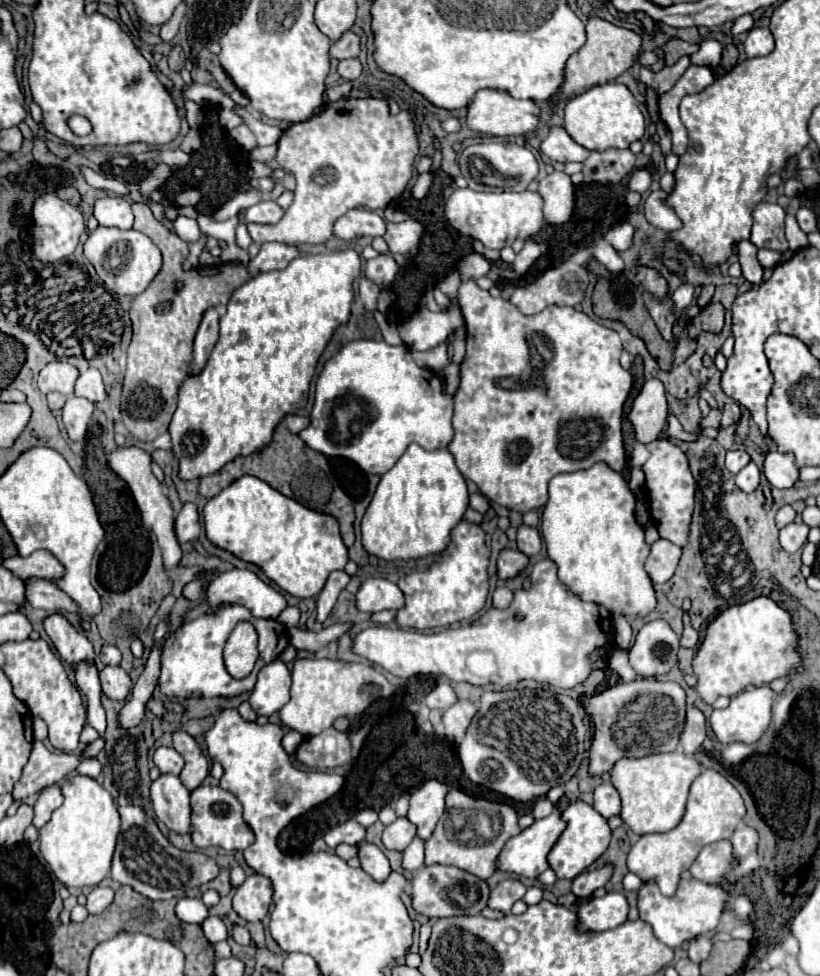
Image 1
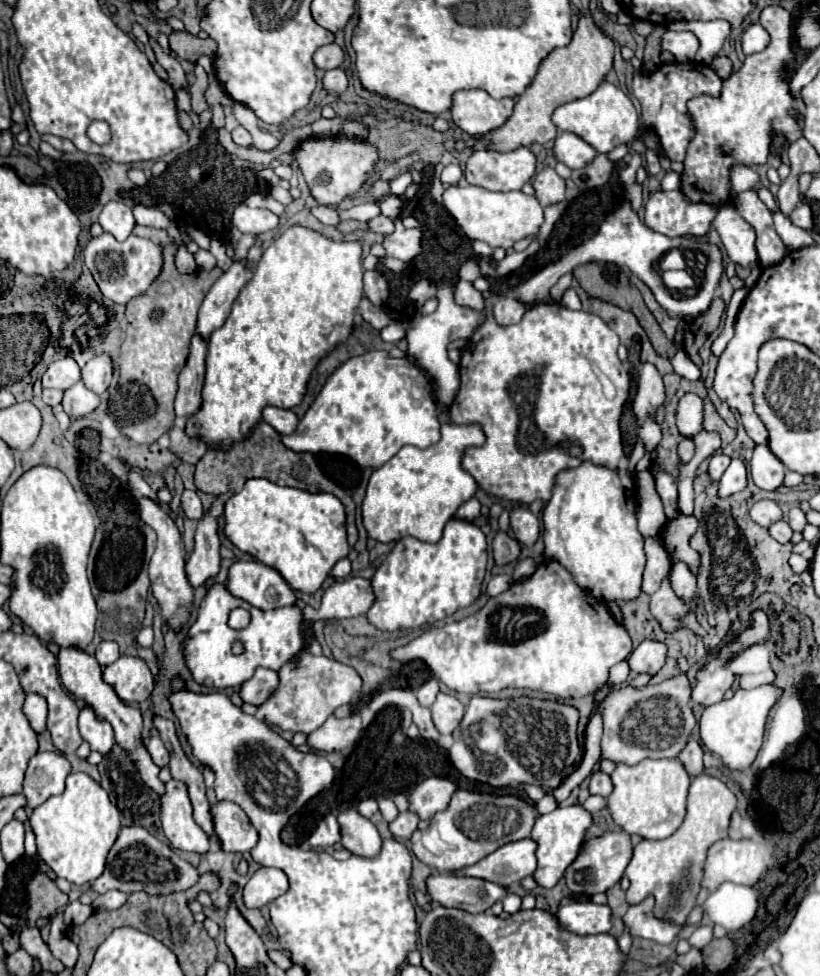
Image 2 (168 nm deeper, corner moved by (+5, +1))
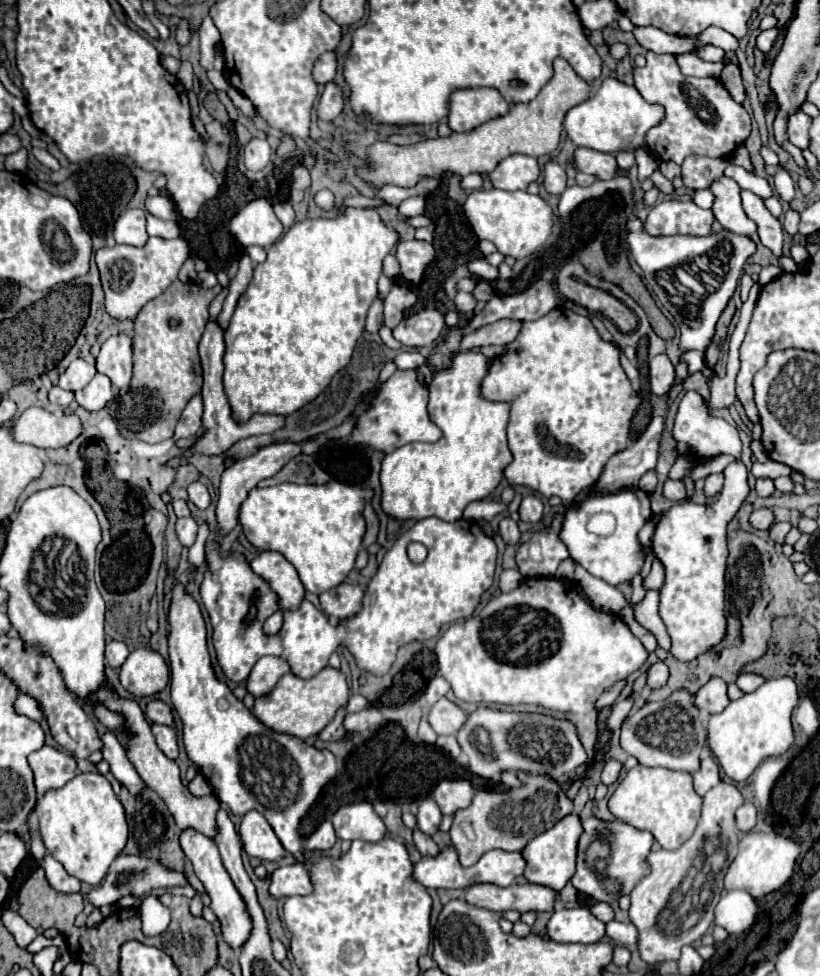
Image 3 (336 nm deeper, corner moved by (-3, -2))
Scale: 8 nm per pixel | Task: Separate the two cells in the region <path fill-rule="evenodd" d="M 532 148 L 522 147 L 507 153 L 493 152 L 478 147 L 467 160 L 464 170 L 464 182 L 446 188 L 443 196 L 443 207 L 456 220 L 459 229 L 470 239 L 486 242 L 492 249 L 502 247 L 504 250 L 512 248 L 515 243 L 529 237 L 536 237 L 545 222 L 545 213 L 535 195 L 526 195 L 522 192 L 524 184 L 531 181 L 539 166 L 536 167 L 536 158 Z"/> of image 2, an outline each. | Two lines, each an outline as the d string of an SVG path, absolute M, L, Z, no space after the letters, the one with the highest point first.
M478 147L467 160L464 182L469 185L482 186L493 192L522 191L524 184L531 181L539 170L532 151L534 151L532 148L522 147L507 153L499 153Z
M458 183L447 187L443 195L443 207L454 217L459 229L462 229L468 239L486 242L492 249L502 247L504 250L508 250L522 239L536 237L545 222L544 209L538 198L535 195L526 195L522 191L493 192L482 188L482 186Z

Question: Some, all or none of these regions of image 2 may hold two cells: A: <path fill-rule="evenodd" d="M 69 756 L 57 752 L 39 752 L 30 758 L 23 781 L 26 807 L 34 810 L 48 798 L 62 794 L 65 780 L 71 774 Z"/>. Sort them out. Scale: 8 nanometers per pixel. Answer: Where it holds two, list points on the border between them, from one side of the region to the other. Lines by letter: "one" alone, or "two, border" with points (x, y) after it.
A: one

